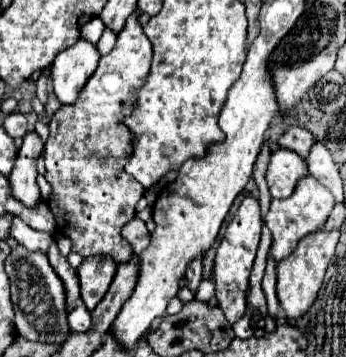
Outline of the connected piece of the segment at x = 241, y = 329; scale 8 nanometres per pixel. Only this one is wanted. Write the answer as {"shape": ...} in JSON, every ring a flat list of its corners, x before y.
{"shape":[[247,310,244,316,242,316,242,318,240,318,240,320,238,320,234,326,232,326,234,334,236,334,238,338,242,338,242,340,246,340,246,338,252,338,252,336,254,336,254,330,250,328,250,322,250,310]]}

